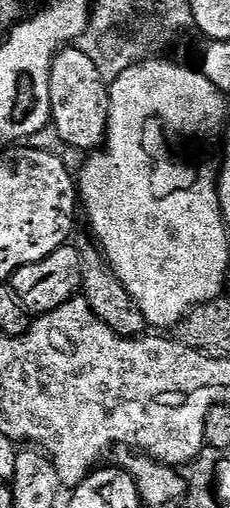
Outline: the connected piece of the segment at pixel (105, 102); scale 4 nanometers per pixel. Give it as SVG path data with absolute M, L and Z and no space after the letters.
M67 45L54 58L54 67L50 69L50 116L59 140L74 150L93 152L106 141L110 120L108 78L101 65L77 45Z

